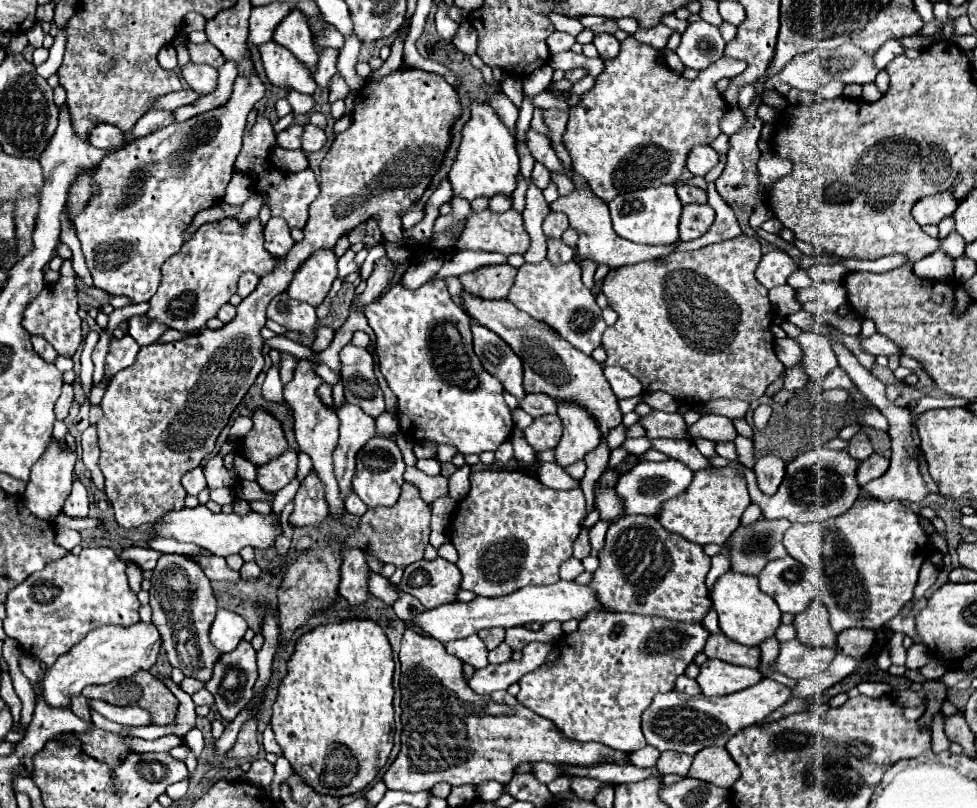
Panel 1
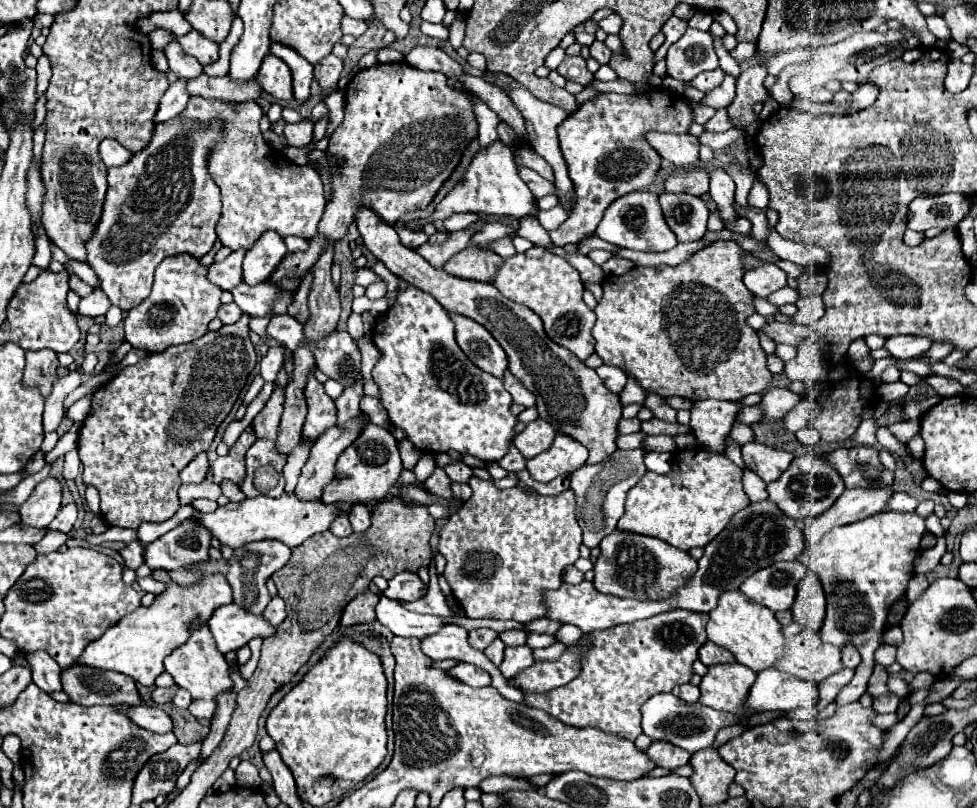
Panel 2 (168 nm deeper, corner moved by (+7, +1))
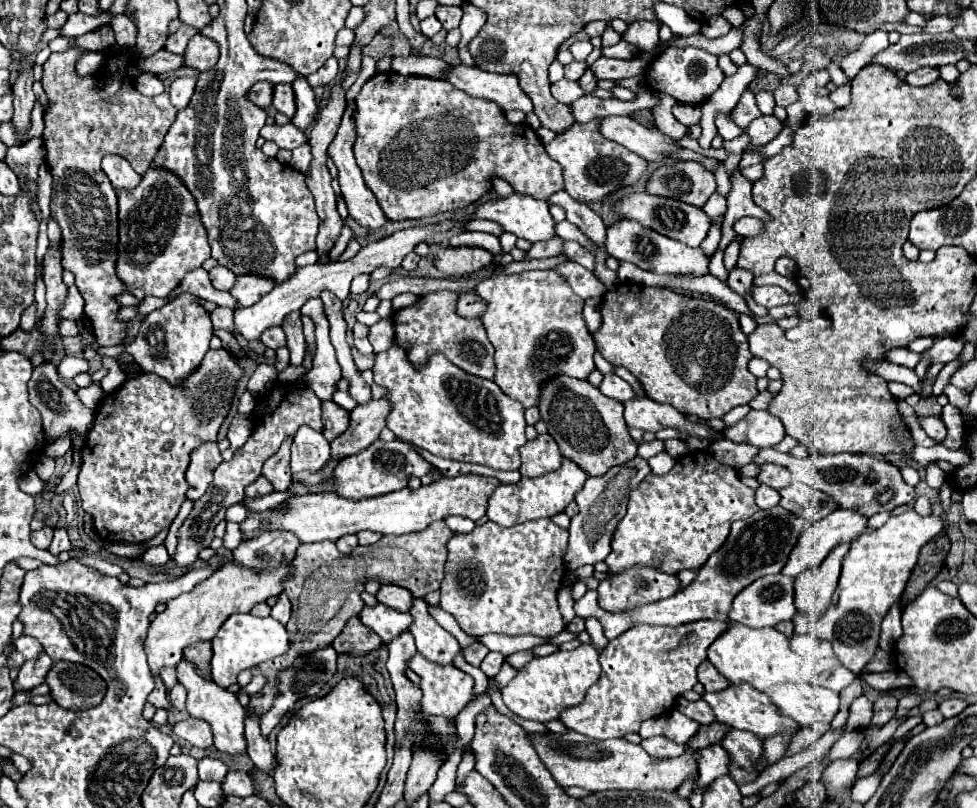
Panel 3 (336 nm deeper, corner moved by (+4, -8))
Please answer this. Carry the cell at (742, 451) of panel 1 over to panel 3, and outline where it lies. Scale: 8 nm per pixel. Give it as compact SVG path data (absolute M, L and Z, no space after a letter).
M760 484L760 488L756 490L756 504L762 508L762 510L768 510L772 506L776 506L780 502L780 494L776 490L772 490L770 486L764 486Z

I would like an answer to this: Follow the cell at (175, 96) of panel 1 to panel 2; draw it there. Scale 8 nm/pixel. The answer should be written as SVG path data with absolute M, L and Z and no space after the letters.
M199 75L197 79L189 81L189 93L199 95L205 99L221 99L221 101L255 101L261 97L261 85L257 77L249 81L235 81L231 77L209 77Z

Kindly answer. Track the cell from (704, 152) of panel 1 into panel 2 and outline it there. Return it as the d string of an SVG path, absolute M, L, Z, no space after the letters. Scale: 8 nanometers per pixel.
M647 131L645 139L661 159L671 161L675 167L699 165L699 141L689 133Z

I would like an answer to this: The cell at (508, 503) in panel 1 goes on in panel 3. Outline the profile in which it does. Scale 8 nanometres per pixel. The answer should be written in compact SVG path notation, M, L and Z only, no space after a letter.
M548 518L526 520L510 528L488 520L468 534L454 534L446 548L448 560L440 586L440 606L456 618L466 634L482 636L496 632L550 638L564 630L556 594L566 576L566 528Z

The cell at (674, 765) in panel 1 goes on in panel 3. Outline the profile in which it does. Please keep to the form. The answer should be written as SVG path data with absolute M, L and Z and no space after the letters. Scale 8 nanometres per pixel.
M656 736L656 738L648 738L642 742L642 748L652 754L652 758L676 758L682 756L686 752L684 746L668 740L666 736Z

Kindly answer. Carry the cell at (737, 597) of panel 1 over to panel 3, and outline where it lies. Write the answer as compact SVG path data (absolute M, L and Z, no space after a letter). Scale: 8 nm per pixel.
M728 624L728 630L724 630L708 648L710 662L716 666L716 670L728 678L730 684L748 682L756 690L766 692L772 684L782 682L796 682L800 672L800 656L796 656L790 650L790 638L778 632L776 628L760 628L752 630L744 624Z

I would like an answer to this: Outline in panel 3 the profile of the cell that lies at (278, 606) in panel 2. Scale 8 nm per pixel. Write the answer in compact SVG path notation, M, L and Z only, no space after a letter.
M284 592L278 596L278 604L272 608L272 614L270 616L274 620L278 620L280 624L288 624L288 620L290 620L290 602L284 596Z

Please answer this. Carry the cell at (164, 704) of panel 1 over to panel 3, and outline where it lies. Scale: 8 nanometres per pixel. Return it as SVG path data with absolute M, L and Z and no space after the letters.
M54 662L46 684L50 686L54 702L66 710L94 708L104 700L106 692L106 682L98 672L72 662Z

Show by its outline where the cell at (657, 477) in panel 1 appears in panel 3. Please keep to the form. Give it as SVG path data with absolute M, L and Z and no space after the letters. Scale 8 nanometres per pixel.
M660 452L658 456L650 458L648 464L650 464L650 468L652 468L654 474L660 474L660 476L662 476L662 474L666 474L668 470L672 470L672 466L674 466L674 458L670 458L666 452Z

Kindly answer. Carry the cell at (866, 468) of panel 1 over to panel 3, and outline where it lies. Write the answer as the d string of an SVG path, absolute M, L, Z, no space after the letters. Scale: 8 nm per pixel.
M762 448L758 456L754 458L756 464L772 462L772 464L782 464L786 466L794 480L800 480L816 490L826 492L832 496L840 508L854 508L864 516L874 516L876 512L884 510L894 510L900 504L908 504L914 498L914 488L908 486L900 470L886 462L880 456L868 456L868 454L830 454L830 456L808 456L804 460L798 460L790 454L782 454L774 448Z

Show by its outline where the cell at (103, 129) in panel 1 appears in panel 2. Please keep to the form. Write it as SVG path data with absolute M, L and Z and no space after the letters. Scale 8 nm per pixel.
M105 139L99 145L99 153L101 153L101 159L103 159L107 169L109 167L121 167L121 165L125 165L131 159L131 153L123 145L113 141L113 139Z

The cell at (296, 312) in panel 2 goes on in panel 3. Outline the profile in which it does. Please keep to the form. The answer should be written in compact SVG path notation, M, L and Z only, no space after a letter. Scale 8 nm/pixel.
M332 400L322 402L322 424L324 424L322 434L328 442L338 438L348 428L348 422L350 422L350 412L348 410L340 408Z

